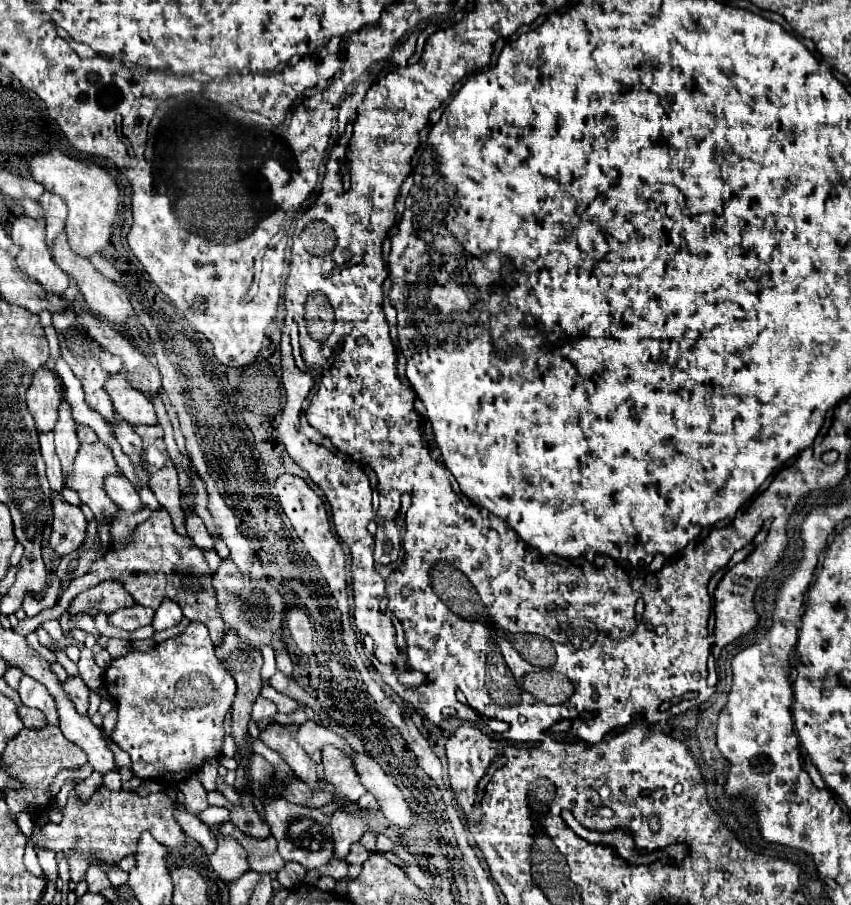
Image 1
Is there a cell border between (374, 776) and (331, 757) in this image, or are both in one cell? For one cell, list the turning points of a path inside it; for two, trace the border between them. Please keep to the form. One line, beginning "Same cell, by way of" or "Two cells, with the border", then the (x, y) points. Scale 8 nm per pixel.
Two cells, with the border (352, 755), (352, 760), (353, 762), (355, 762), (356, 771), (360, 776), (362, 785), (364, 785), (367, 791)

